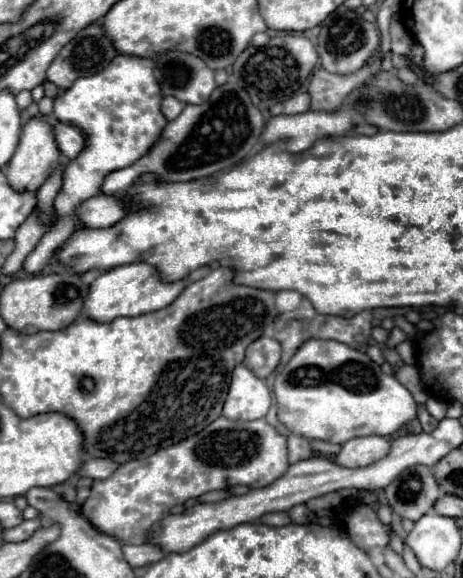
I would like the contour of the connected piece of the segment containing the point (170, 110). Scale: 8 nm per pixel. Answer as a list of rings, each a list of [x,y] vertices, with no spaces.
[[[164,97],[160,103],[160,109],[166,119],[176,119],[176,115],[180,115],[180,111],[184,109],[184,103],[180,103],[178,99],[172,99],[172,97]]]

